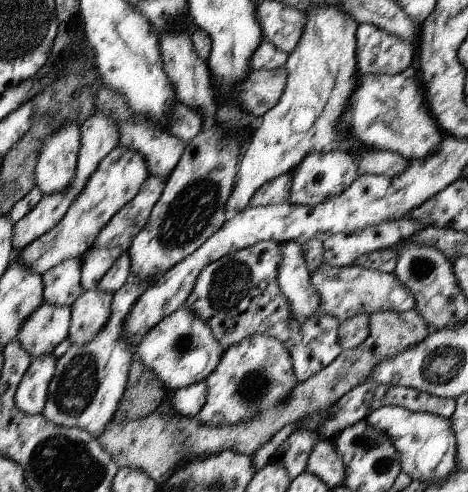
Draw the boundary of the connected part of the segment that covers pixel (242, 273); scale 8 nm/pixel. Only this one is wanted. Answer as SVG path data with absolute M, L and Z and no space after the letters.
M261 241L243 250L228 254L202 269L190 297L184 304L201 317L212 330L214 339L224 348L238 344L254 334L264 334L288 343L299 326L290 315L290 308L280 291L277 277L282 261L281 246L273 241Z

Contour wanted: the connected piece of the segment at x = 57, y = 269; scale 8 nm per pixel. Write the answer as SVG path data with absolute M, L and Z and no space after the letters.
M81 258L67 259L42 275L43 300L70 307L84 292L80 282L82 264Z

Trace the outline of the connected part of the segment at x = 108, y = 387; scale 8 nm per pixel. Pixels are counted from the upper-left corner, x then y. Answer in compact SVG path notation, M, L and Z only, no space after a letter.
M131 277L116 293L113 294L111 312L106 325L99 334L87 344L71 344L71 348L57 359L52 381L49 385L48 400L46 400L43 416L56 425L62 427L77 427L91 436L98 437L105 427L113 420L120 400L127 388L129 371L136 357L135 346L129 343L125 323L130 315L130 310L137 304L138 298L146 292L152 282L139 281Z

